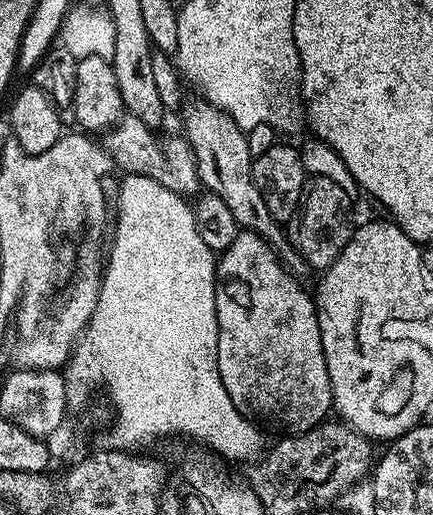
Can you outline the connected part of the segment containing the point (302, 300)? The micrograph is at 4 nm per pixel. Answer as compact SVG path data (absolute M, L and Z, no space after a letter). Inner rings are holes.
M238 232L235 243L231 243L217 261L217 366L223 387L227 387L231 403L235 403L246 417L274 421L285 431L311 429L326 420L333 409L331 379L327 375L327 359L323 355L317 306L314 298L310 294L308 297L297 286L297 280L257 233Z

